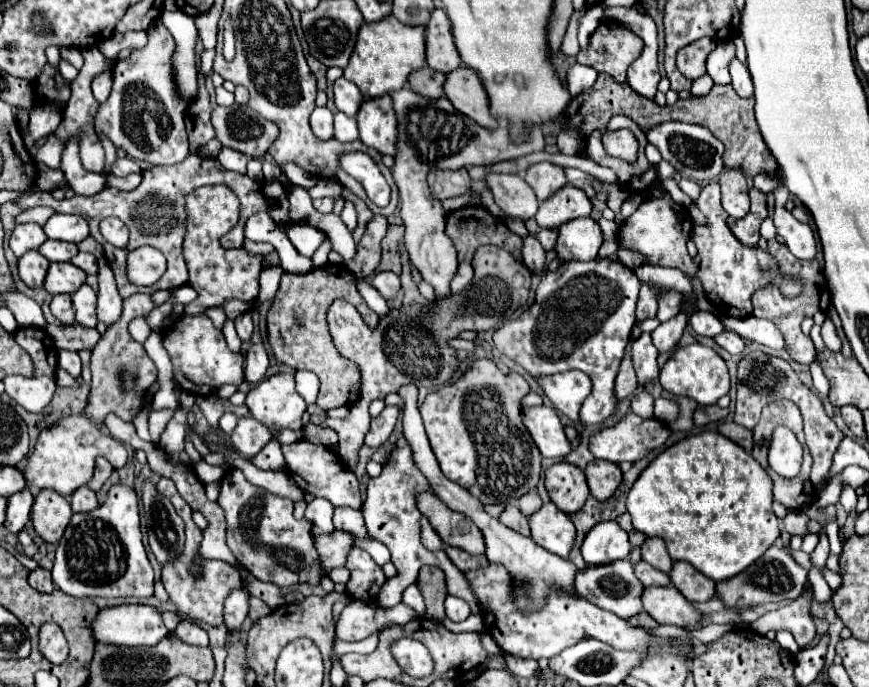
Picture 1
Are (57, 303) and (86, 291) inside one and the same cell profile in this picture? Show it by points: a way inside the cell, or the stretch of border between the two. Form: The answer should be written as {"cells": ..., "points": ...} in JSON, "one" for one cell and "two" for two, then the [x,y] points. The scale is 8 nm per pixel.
{"cells":"two","points":[[71,296],[73,308],[75,311],[75,322]]}

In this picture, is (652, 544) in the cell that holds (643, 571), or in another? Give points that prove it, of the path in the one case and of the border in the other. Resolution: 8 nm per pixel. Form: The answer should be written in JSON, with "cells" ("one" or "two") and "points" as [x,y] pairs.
{"cells":"two","points":[[642,560],[647,561],[652,567],[659,569],[660,571],[662,571],[662,573],[669,574]]}

